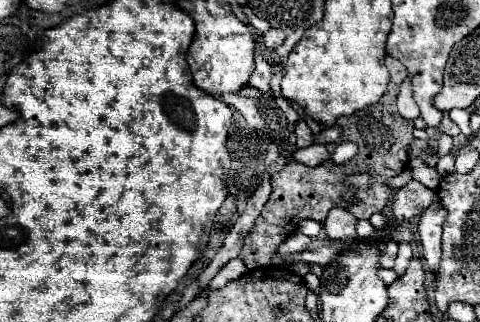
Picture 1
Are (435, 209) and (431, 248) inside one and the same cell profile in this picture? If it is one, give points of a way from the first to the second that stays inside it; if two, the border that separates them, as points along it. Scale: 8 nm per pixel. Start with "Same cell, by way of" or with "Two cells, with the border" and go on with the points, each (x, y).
Same cell, by way of (425, 237)

